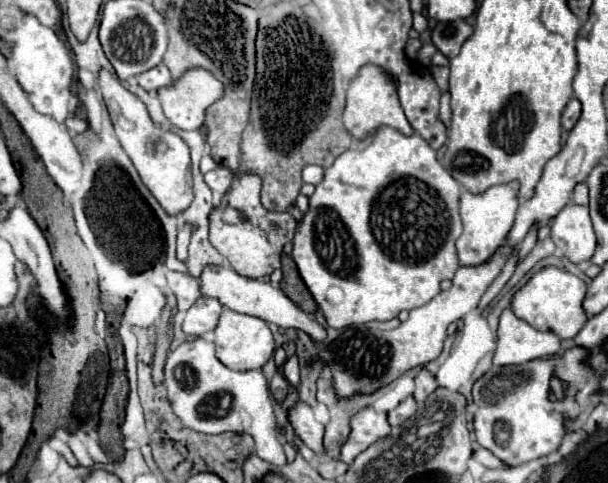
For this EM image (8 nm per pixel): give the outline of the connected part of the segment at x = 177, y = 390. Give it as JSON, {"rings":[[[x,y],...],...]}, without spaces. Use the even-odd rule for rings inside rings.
{"rings":[[[197,337],[193,341],[181,343],[175,351],[169,353],[165,365],[165,387],[175,415],[189,429],[209,435],[225,431],[251,433],[255,437],[255,451],[263,461],[271,465],[285,465],[285,453],[277,439],[277,423],[267,379],[261,371],[239,373],[225,367],[215,357],[215,345],[203,337]],[[217,407],[225,411],[219,411]]]}

